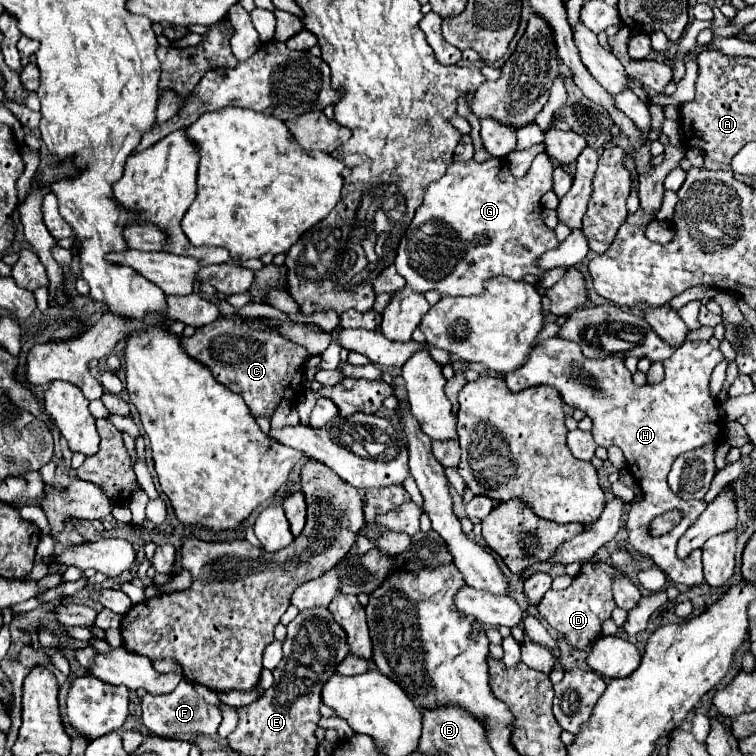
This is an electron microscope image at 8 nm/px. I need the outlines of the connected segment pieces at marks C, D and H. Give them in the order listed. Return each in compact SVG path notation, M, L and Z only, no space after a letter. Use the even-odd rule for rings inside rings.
M226 316L198 328L190 338L182 336L182 346L190 358L210 368L212 376L220 384L242 396L254 416L270 418L282 400L296 402L298 396L304 394L302 372L308 352L302 346L282 338L278 332L268 330L264 324Z
M586 562L586 564L582 566L582 572L574 578L574 582L572 582L566 590L548 590L548 592L544 594L544 598L542 598L542 602L538 604L540 616L542 616L552 628L556 628L558 634L560 634L562 638L566 638L572 648L586 648L588 642L592 642L592 640L600 634L600 624L602 624L604 620L608 620L610 614L612 614L612 610L616 608L616 602L614 602L614 598L612 598L612 578L610 578L610 574L614 574L614 572L616 572L616 570L614 570L612 566L608 566L608 564L602 564L602 562Z
M548 338L540 342L534 352L530 352L530 360L526 360L518 372L504 376L506 386L512 392L520 392L536 384L554 386L560 392L564 404L584 410L592 418L590 432L598 446L608 448L614 444L624 452L626 470L636 478L644 492L644 500L632 504L628 512L628 542L636 552L650 556L674 584L684 586L698 586L704 582L702 552L694 550L688 558L678 560L676 542L704 512L706 504L702 500L682 500L680 496L674 496L666 484L666 476L670 472L670 464L682 452L700 448L722 436L724 424L718 418L718 402L708 394L710 374L720 362L722 352L712 348L708 342L686 340L670 358L662 362L664 380L658 386L636 386L632 384L632 376L626 370L622 356L590 360L580 352L576 342ZM668 510L682 512L680 524L674 526L668 534L652 538L648 534L650 522Z

